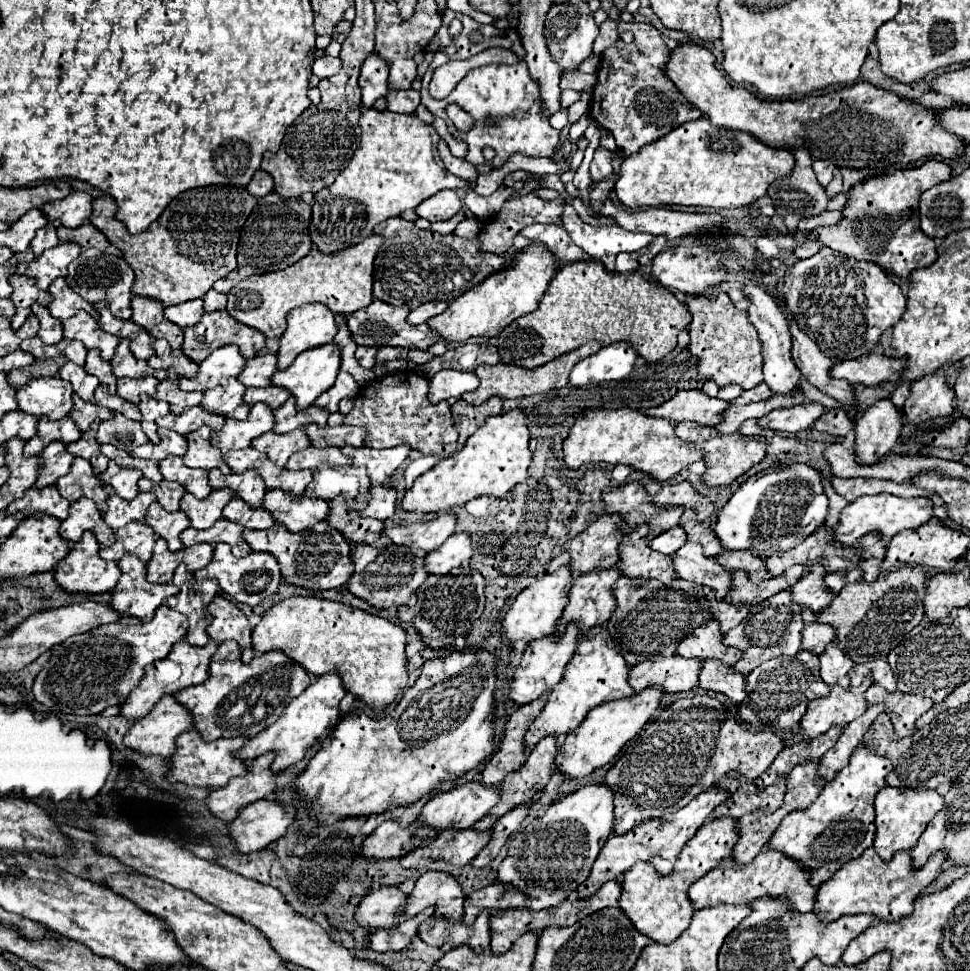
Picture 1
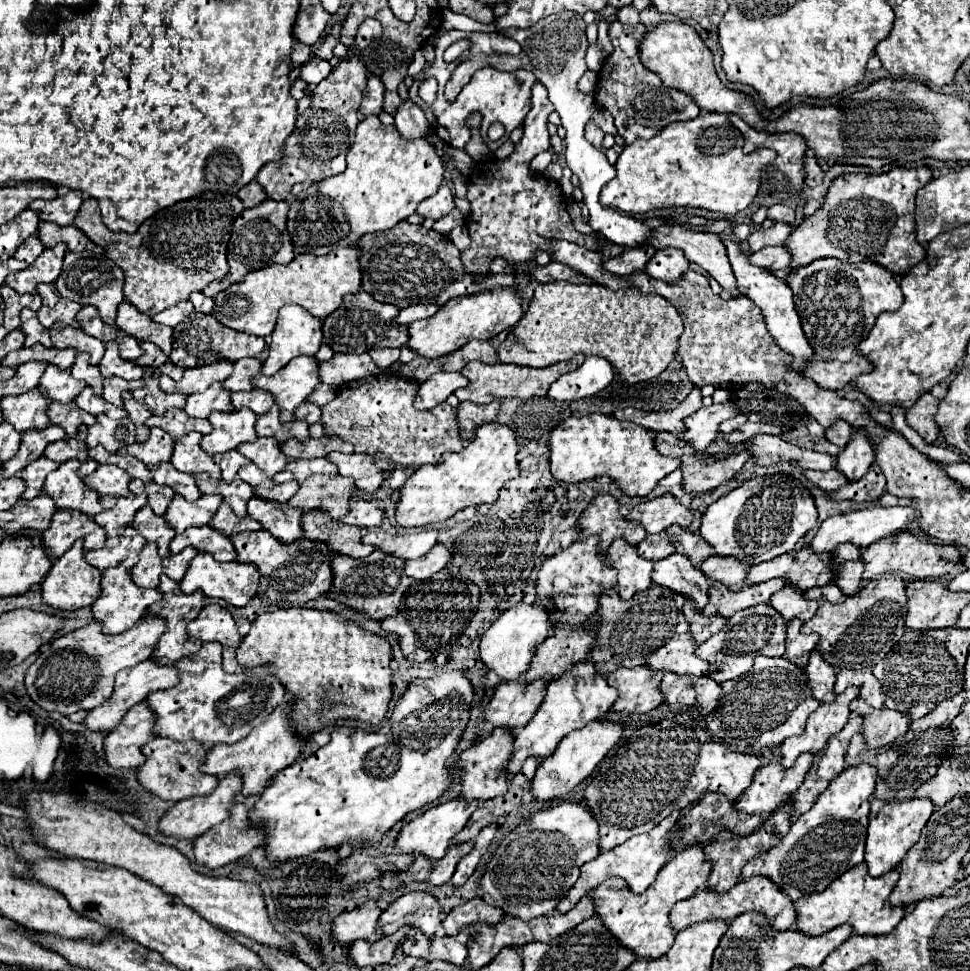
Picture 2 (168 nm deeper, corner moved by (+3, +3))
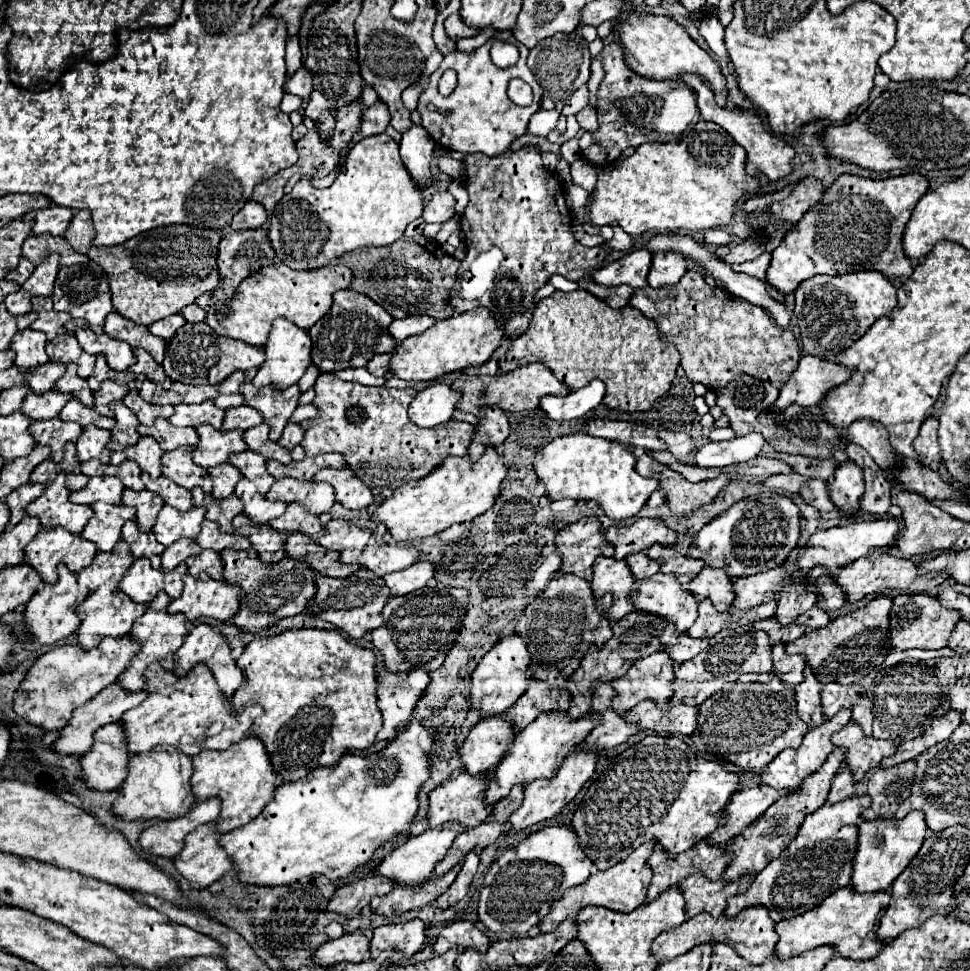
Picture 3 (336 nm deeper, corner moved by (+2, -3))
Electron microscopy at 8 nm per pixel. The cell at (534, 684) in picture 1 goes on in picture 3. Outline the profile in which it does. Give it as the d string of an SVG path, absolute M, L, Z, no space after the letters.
M495 714L479 720L459 748L463 768L471 774L493 770L511 748L515 736L515 728L503 716Z

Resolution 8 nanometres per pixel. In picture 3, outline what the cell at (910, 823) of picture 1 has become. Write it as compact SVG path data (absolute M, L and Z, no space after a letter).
M921 810L909 812L905 818L875 818L863 820L859 824L859 848L855 854L855 872L853 886L857 892L879 892L891 888L893 880L905 870L905 866L913 860L925 840L927 824L925 814Z

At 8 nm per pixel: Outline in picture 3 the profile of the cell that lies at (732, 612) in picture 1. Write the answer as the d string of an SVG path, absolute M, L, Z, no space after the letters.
M687 632L677 634L671 644L665 642L665 650L671 652L671 660L677 664L683 664L691 658L695 658L699 652L703 652L709 646L709 638L691 638Z

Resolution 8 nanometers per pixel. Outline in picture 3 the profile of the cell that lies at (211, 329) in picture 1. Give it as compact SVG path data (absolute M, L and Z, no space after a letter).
M183 324L175 336L167 342L167 352L163 360L163 368L171 380L183 384L219 384L235 370L259 368L265 360L265 350L259 346L245 344L241 340L219 336L209 324Z

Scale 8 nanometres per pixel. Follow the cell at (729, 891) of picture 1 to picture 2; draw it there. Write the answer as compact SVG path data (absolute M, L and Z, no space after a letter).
M752 878L748 882L738 882L734 888L730 888L726 894L714 894L710 890L702 890L698 894L694 894L688 900L678 902L672 910L670 910L670 926L674 930L674 934L678 934L678 930L684 930L686 926L692 926L696 922L706 922L706 920L734 920L736 916L744 914L744 912L758 912L762 914L774 930L788 930L794 926L796 922L796 912L792 908L792 900L788 896L782 894L782 890L770 882L768 878Z

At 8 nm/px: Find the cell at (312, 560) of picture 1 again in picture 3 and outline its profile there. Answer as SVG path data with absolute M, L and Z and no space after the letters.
M227 548L225 552L221 552L221 558L225 562L223 578L227 582L239 584L243 588L243 596L239 596L241 608L231 618L231 622L247 632L257 632L261 628L275 624L277 620L281 620L285 616L301 614L305 610L307 602L317 592L317 588L315 588L315 574L317 572L311 566L307 568L307 564L301 560L283 558L281 562L275 562L275 564L263 564L259 560L257 552L251 548L249 550Z

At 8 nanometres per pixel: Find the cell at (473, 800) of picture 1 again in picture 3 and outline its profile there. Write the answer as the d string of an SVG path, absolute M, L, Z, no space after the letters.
M453 822L447 830L435 830L435 828L427 828L423 834L419 836L411 836L405 844L397 846L379 866L377 866L377 872L389 880L395 880L399 884L421 884L421 882L427 882L431 876L433 876L433 870L435 870L435 864L443 860L443 856L447 854L449 846L453 844L453 840L465 830L463 824L459 822Z

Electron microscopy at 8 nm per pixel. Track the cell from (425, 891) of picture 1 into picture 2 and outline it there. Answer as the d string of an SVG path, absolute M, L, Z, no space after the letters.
M410 892L410 894L404 894L402 898L398 898L396 902L392 902L388 906L388 910L384 910L380 914L378 924L382 926L384 936L394 934L402 926L414 926L422 934L426 934L426 938L432 938L436 934L436 930L440 930L440 926L442 926L442 908L440 908L440 902L434 896L430 896L426 892Z

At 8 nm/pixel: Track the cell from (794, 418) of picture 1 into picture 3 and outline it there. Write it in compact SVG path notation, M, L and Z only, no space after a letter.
M751 432L747 436L735 436L723 442L709 442L695 452L695 464L725 468L729 464L745 462L757 456L765 444L767 444L765 438L757 432Z

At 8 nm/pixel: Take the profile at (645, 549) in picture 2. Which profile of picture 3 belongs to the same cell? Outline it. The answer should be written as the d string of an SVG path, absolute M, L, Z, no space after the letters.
M645 552L631 554L631 556L627 556L627 560L629 560L631 572L635 572L637 580L643 580L643 578L653 576L655 572L659 572L659 562L657 560L653 562L653 558L649 558Z

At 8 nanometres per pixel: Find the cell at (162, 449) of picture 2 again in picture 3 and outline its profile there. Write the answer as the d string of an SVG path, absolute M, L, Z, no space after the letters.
M141 436L135 446L115 452L111 456L111 464L121 464L123 460L135 460L141 466L141 470L155 480L161 476L161 456L163 450L159 448L157 440L151 436Z

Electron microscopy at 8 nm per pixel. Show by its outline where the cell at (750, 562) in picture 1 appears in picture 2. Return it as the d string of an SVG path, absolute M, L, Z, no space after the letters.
M710 556L700 564L700 570L706 574L706 578L714 582L726 584L726 588L738 592L746 586L746 566L738 562L736 558L720 558Z

